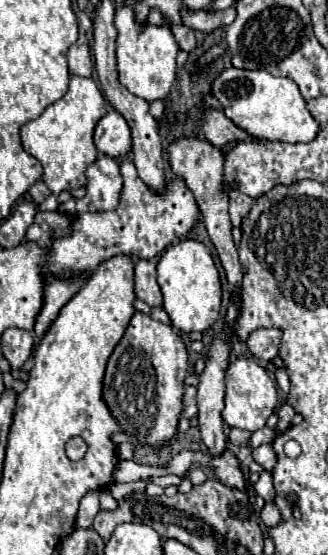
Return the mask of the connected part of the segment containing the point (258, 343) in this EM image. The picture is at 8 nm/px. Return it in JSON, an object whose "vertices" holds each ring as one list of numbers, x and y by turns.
{"vertices":[[258,329,248,337,248,349,254,357,262,361,272,361,278,357,280,351,280,337,282,333,278,329]]}

